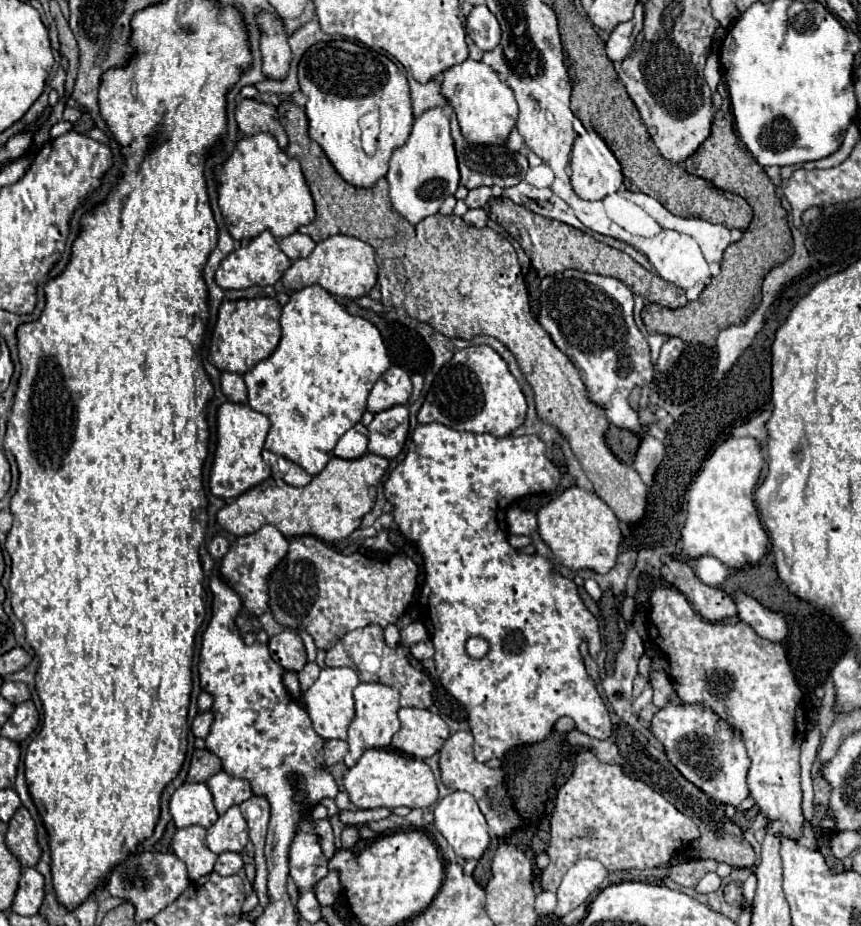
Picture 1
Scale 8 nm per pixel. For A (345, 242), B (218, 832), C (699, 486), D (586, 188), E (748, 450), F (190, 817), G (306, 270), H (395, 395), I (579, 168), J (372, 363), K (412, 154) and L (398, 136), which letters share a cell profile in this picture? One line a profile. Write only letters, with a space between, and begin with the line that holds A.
A G
B
C E
D I
F
H
J
K
L

